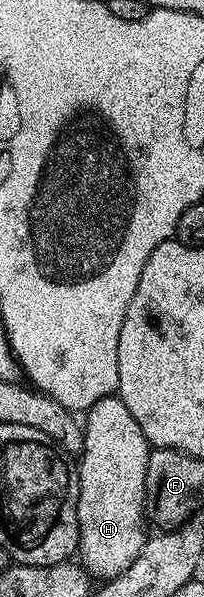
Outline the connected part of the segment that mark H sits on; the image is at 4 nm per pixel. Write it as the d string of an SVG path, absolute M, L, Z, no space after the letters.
M116 394L106 399L95 401L90 411L84 412L83 430L85 447L79 456L77 476L79 477L79 505L77 520L79 521L79 541L77 555L79 562L90 576L97 581L108 581L119 577L139 557L147 538L147 516L145 514L145 478L147 477L147 461L151 445L145 440L143 429L139 429L139 421L131 417L127 405Z

